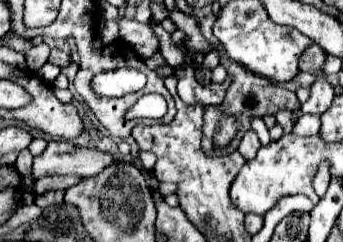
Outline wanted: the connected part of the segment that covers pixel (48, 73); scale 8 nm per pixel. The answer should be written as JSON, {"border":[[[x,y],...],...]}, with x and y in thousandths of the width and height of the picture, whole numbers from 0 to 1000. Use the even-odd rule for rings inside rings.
{"border":[[[131,260],[102,306],[134,343],[155,343],[163,318],[175,306],[178,281],[146,260]]]}

